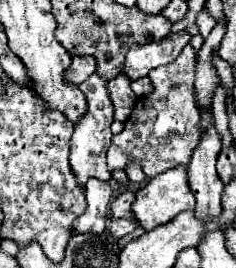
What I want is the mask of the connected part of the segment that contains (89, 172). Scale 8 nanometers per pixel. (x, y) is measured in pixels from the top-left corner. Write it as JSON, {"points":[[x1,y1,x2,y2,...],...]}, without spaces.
{"points":[[92,75,88,81,80,83,80,91,86,95,86,101,88,101,88,123,78,123,76,129,74,129,74,135,70,139,72,147,70,147,70,167,76,175,76,183,80,187,86,185,88,179,96,177,96,179,106,179,110,181,110,171,106,167,106,151,110,147,110,139,112,139,112,133,110,133,110,125,114,121,114,107,110,103,110,97,108,97,108,91,106,91,106,79,100,77,100,75]]}

